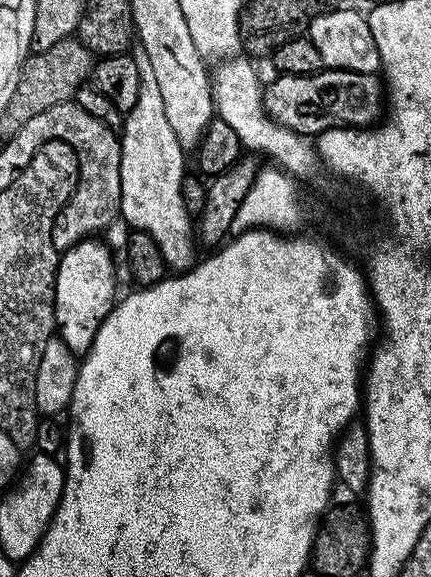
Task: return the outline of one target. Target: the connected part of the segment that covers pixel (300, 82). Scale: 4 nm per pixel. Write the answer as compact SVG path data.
M324 69L312 75L276 74L274 78L275 80L271 84L266 84L263 87L263 108L274 123L279 123L290 131L296 131L298 135L318 137L322 131L337 129L338 127L361 127L366 129L380 118L385 107L385 91L381 83L379 88L378 78L375 75Z

